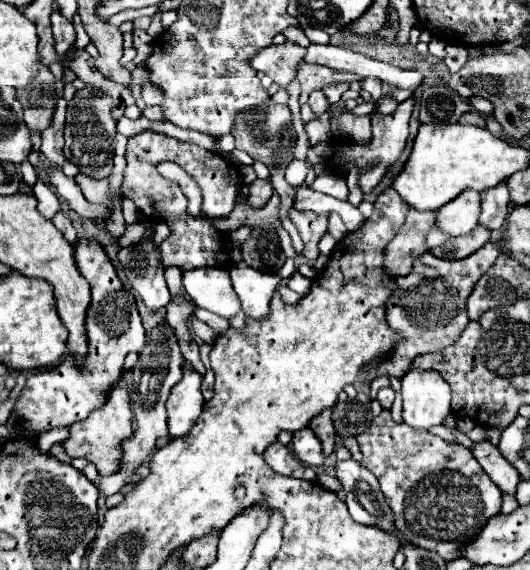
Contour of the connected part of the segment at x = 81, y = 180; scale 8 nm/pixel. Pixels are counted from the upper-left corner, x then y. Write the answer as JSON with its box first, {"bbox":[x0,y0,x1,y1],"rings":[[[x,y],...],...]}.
{"bbox":[75,173,111,207],"rings":[[[79,173],[75,179],[77,179],[79,187],[83,189],[83,193],[87,195],[87,199],[89,199],[91,203],[107,203],[107,205],[111,207],[111,199],[109,199],[109,195],[107,195],[107,179],[95,181],[95,179],[89,179],[89,177],[81,175],[81,173]]]}

